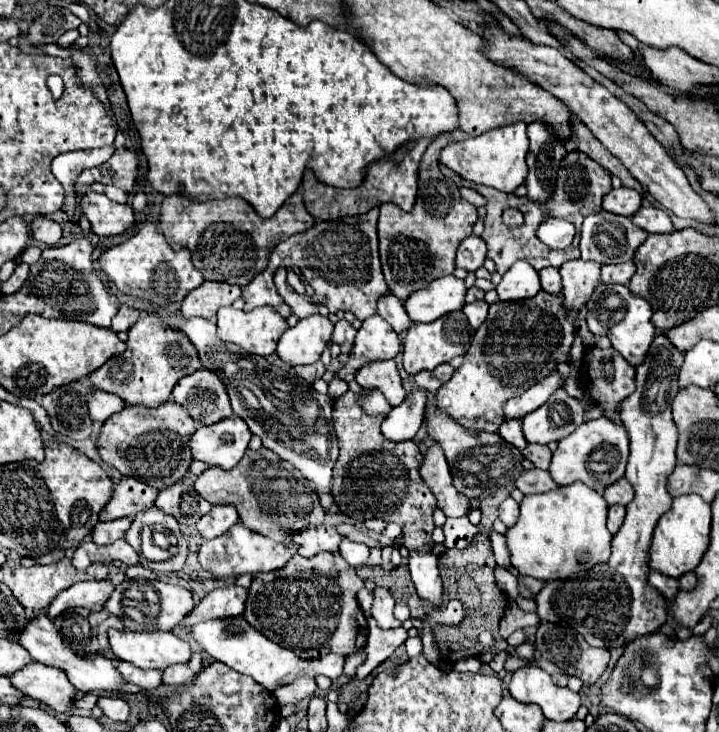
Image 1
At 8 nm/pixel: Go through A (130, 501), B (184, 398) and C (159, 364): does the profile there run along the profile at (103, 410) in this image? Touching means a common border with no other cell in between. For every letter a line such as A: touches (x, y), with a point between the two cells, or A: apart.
A: apart
B: apart
C: touches (111, 393)

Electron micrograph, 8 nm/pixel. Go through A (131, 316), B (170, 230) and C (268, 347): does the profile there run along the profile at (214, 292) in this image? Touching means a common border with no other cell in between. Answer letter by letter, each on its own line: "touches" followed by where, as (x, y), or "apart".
A: apart
B: touches (224, 281)
C: touches (222, 306)

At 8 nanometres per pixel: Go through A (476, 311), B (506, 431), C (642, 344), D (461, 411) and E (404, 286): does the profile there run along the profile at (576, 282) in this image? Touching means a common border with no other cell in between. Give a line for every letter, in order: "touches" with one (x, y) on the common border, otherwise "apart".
A: apart
B: apart
C: touches (591, 293)
D: touches (564, 303)
E: apart

